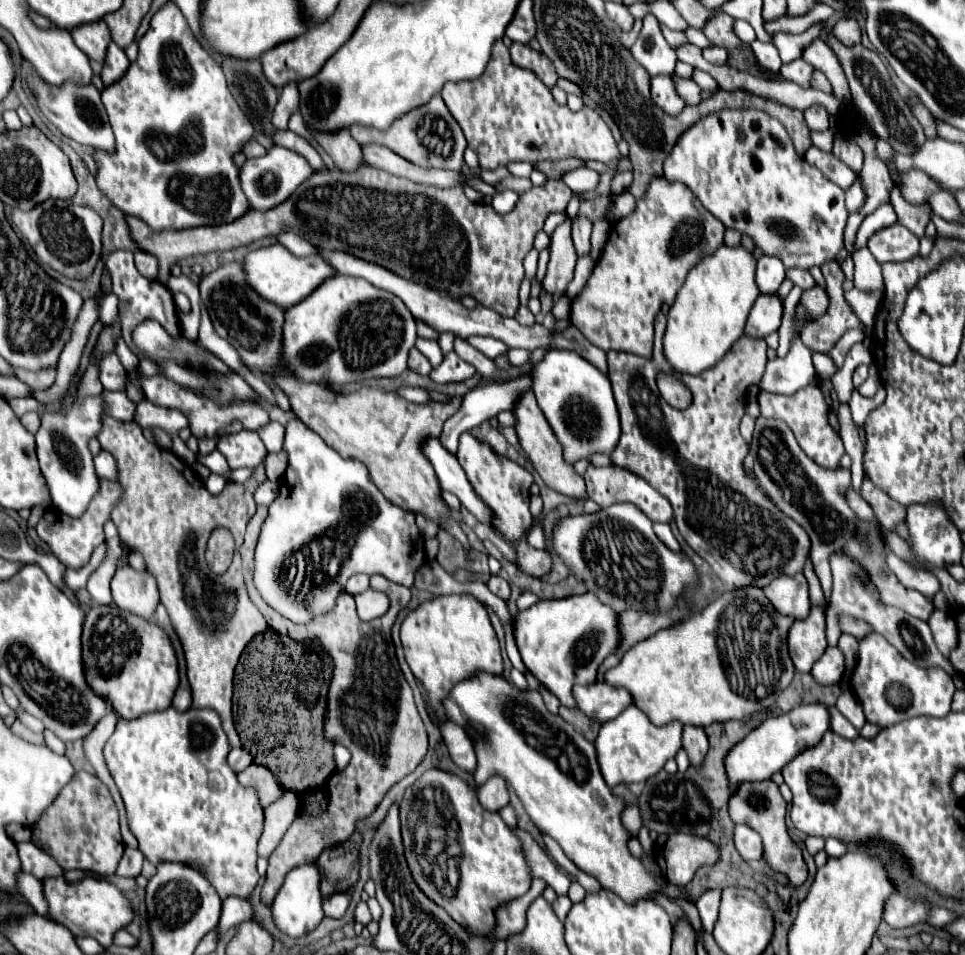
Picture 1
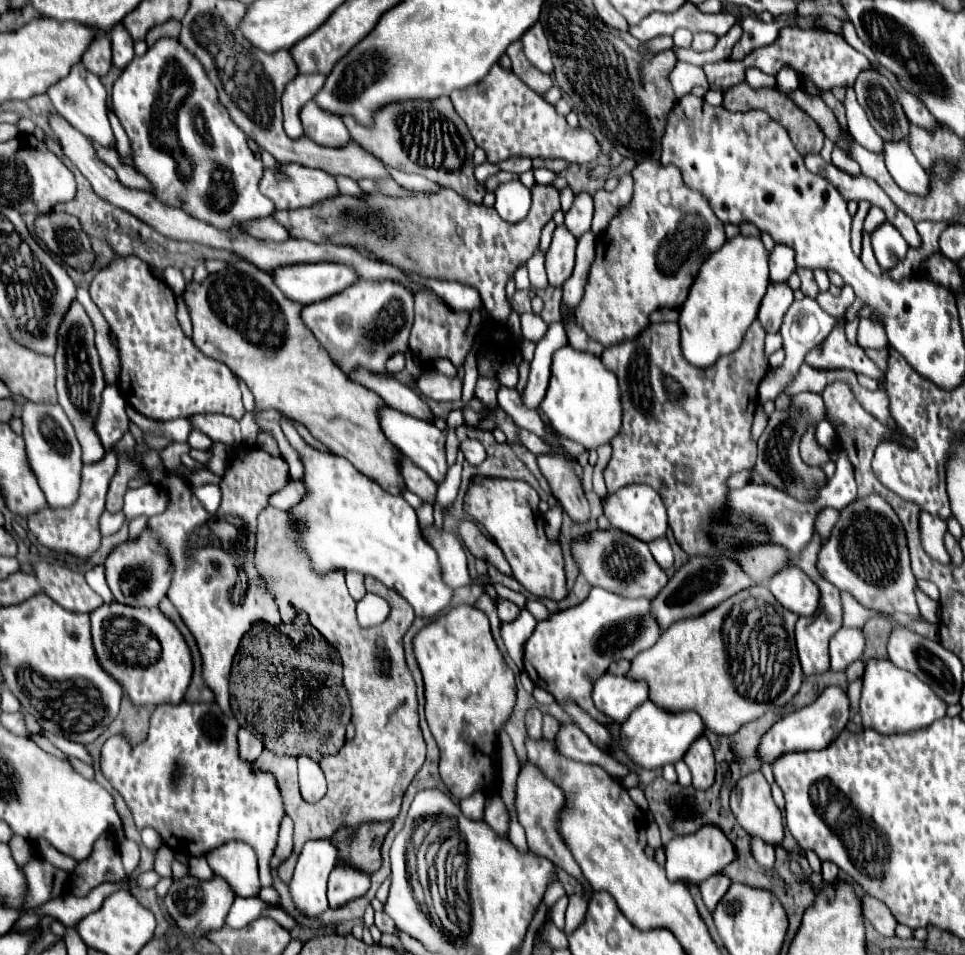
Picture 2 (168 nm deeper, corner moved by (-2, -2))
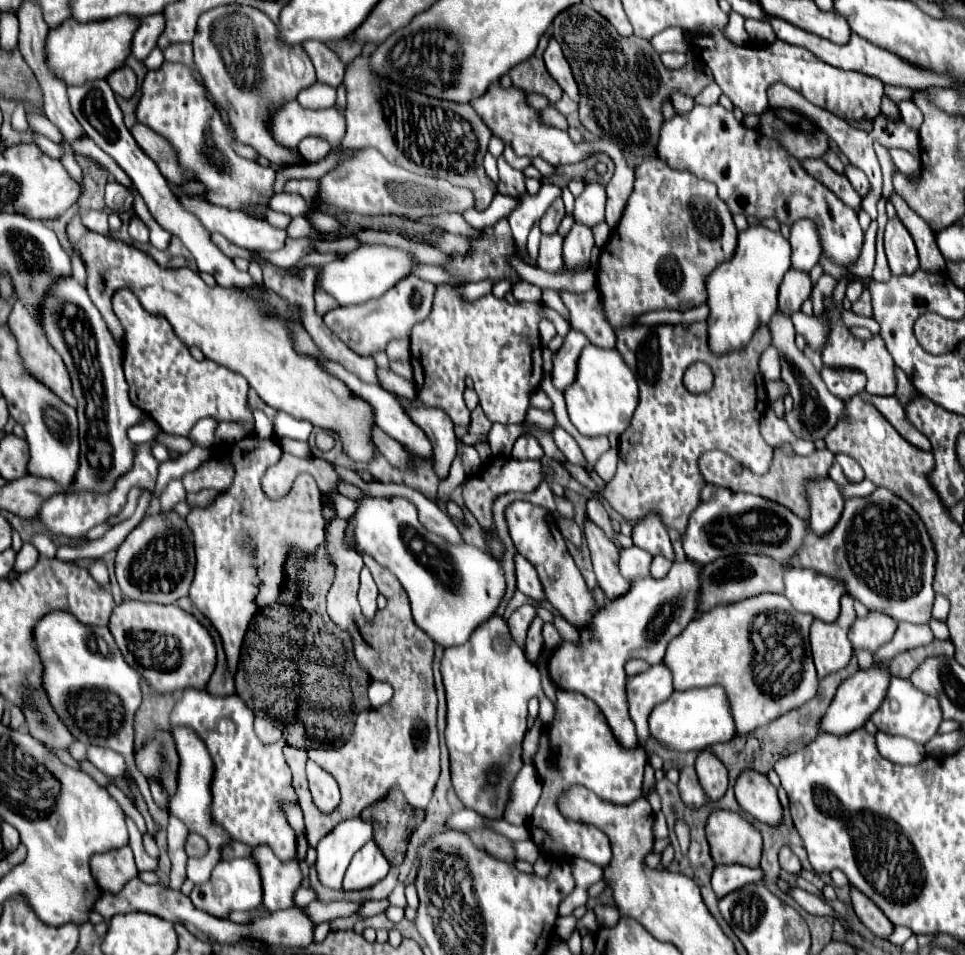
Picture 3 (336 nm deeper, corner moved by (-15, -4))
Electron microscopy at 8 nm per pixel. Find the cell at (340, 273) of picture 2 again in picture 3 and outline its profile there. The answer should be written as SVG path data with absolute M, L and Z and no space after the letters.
M361 245L359 249L351 251L347 257L327 263L315 287L329 293L339 305L353 305L353 303L357 305L383 295L399 279L409 275L409 267L413 263L415 259L401 249L391 249L385 245Z

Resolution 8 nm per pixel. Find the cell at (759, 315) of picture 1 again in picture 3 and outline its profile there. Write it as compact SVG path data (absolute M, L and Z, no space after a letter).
M795 269L787 271L783 283L779 285L779 305L777 305L777 309L783 315L791 317L791 313L801 311L801 305L811 295L811 289L813 289L813 285L811 285L811 279L809 279L807 273L801 273L801 271L795 271Z

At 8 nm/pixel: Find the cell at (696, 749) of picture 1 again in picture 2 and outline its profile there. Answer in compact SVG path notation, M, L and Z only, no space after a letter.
M702 735L696 739L684 755L684 763L692 771L694 789L710 789L714 783L714 753L708 739Z

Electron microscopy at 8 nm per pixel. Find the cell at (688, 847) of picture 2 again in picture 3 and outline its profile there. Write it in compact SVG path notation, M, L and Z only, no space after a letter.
M713 811L707 819L707 841L711 847L711 857L715 865L747 865L747 867L759 867L759 859L761 859L761 835L759 831L747 821L743 819L739 813L733 811Z

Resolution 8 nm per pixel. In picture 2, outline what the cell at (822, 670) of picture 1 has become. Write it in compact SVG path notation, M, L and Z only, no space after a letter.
M842 627L830 641L830 661L832 671L844 671L856 659L862 659L866 639L862 629Z

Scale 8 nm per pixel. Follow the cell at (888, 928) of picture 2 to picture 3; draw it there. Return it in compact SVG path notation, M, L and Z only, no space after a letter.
M851 889L851 901L853 901L853 909L859 915L859 919L877 935L877 937L889 937L893 933L893 925L891 921L887 921L885 913L863 893L859 893L857 889Z

